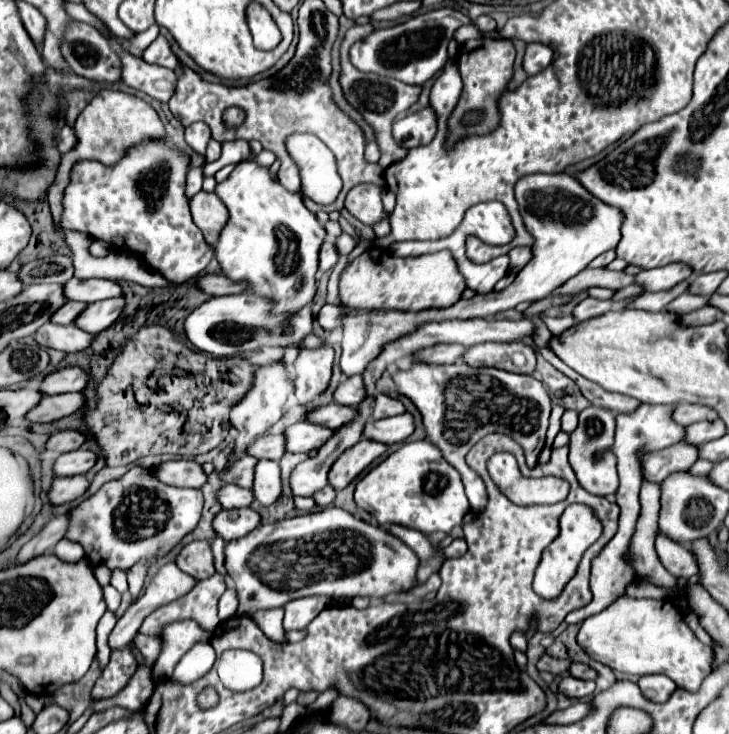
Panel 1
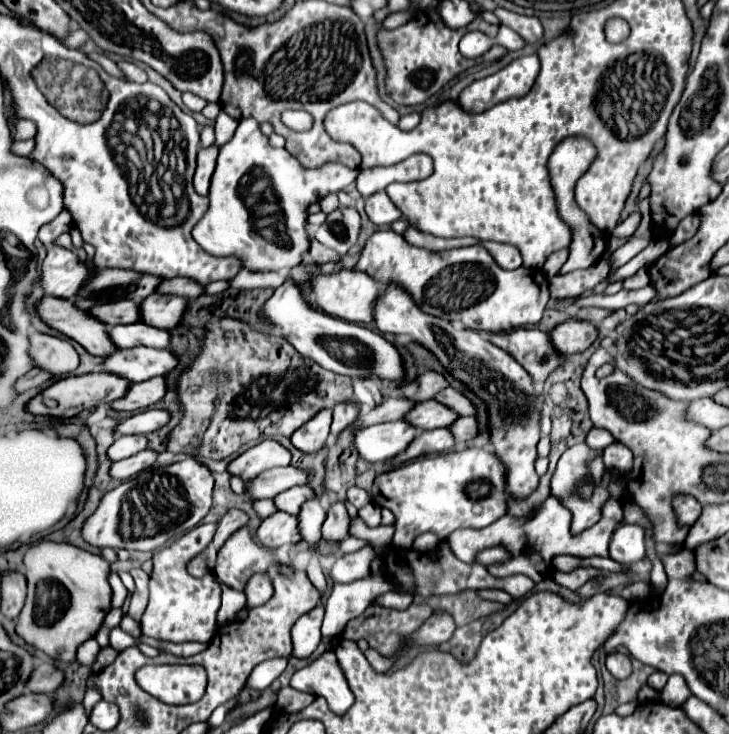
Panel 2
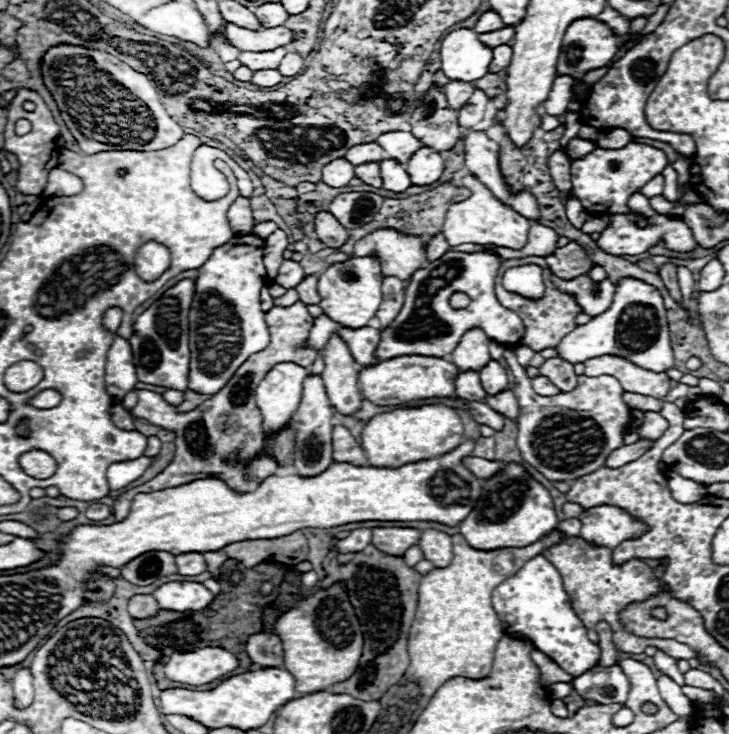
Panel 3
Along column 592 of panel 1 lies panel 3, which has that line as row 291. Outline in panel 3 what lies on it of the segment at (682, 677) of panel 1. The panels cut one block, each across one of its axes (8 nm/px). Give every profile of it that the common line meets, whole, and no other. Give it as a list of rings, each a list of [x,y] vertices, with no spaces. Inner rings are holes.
[[[634,278],[618,280],[610,308],[594,316],[590,322],[576,326],[574,332],[566,334],[556,348],[558,354],[564,360],[570,360],[572,364],[586,362],[596,356],[612,354],[612,356],[622,356],[632,364],[638,364],[640,368],[652,372],[668,372],[670,368],[674,368],[664,300],[654,286]]]

